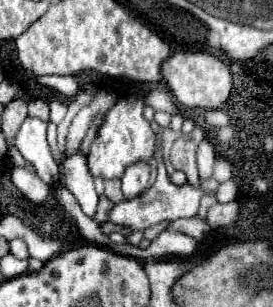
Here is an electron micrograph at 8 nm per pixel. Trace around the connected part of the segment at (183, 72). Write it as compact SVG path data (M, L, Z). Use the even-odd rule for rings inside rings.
M177 51L175 55L171 55L163 63L163 79L167 81L167 85L175 93L175 99L183 107L219 109L227 101L227 97L231 93L231 87L233 87L229 67L221 59L217 59L217 57L209 55L209 53Z

